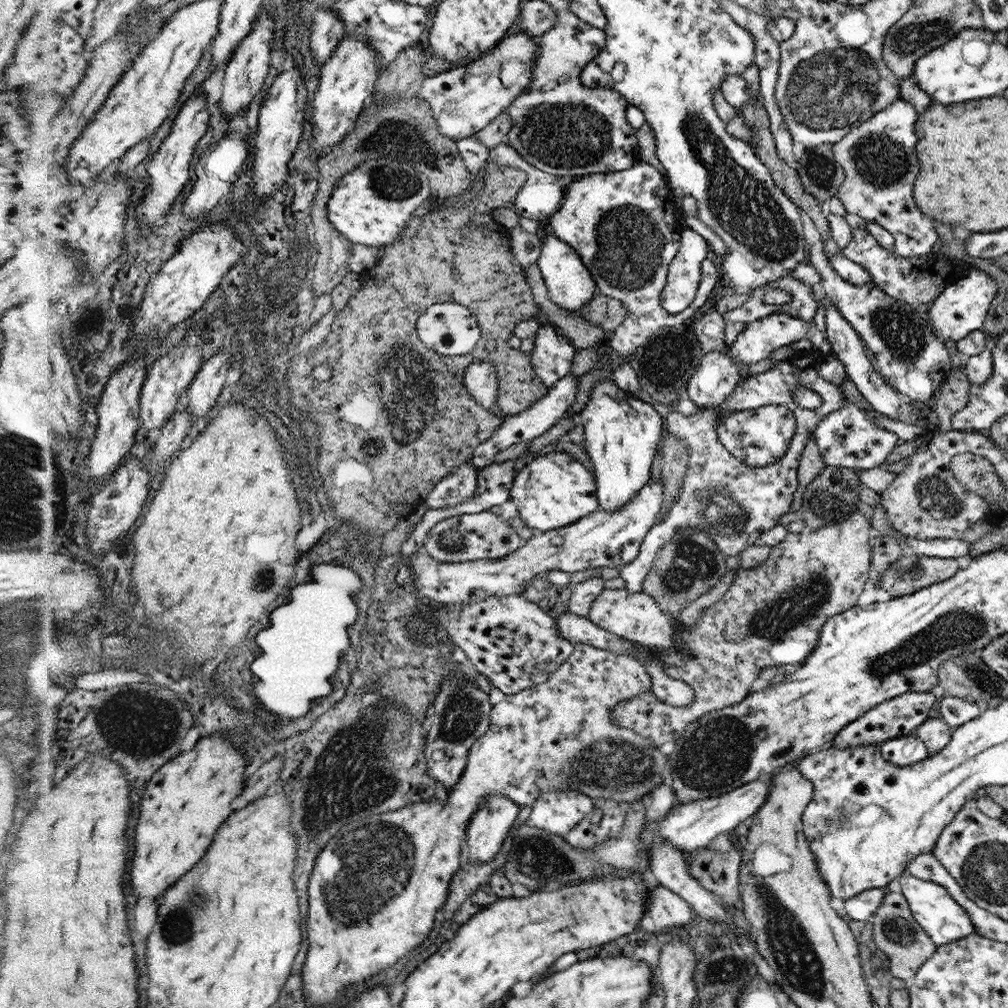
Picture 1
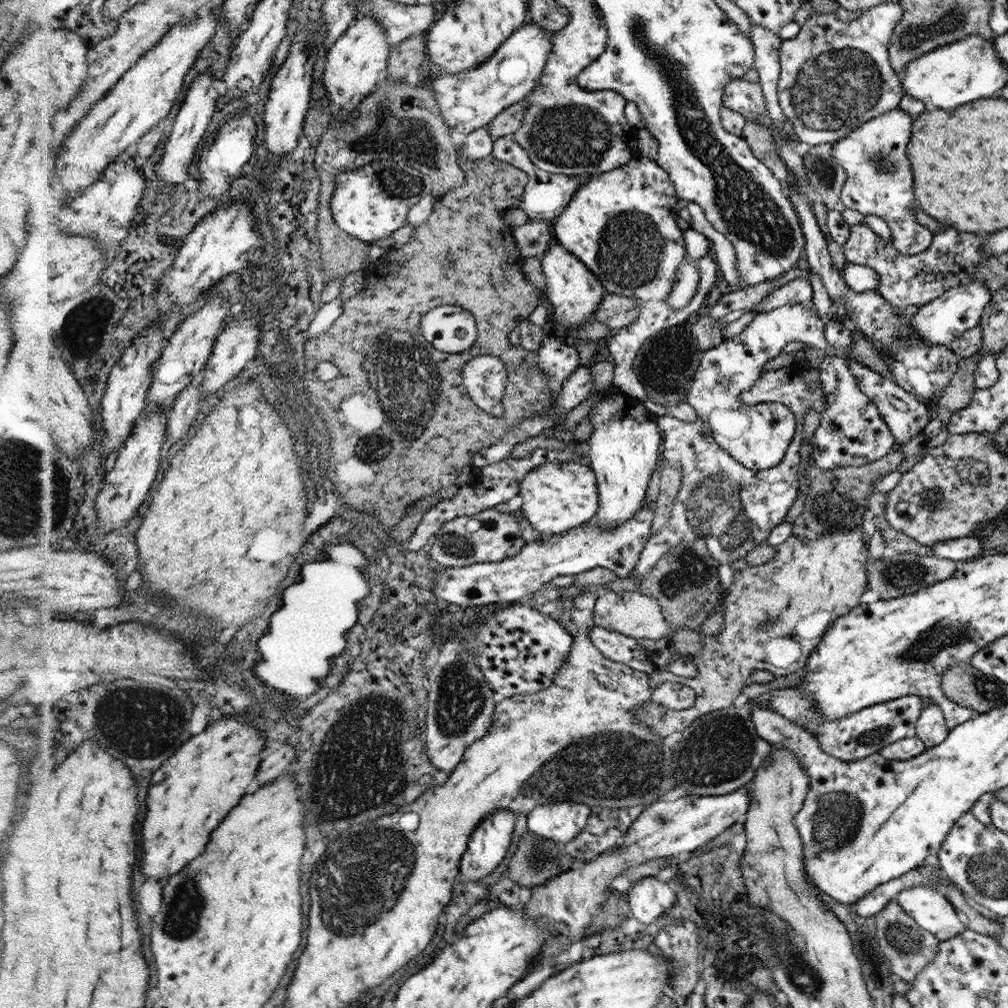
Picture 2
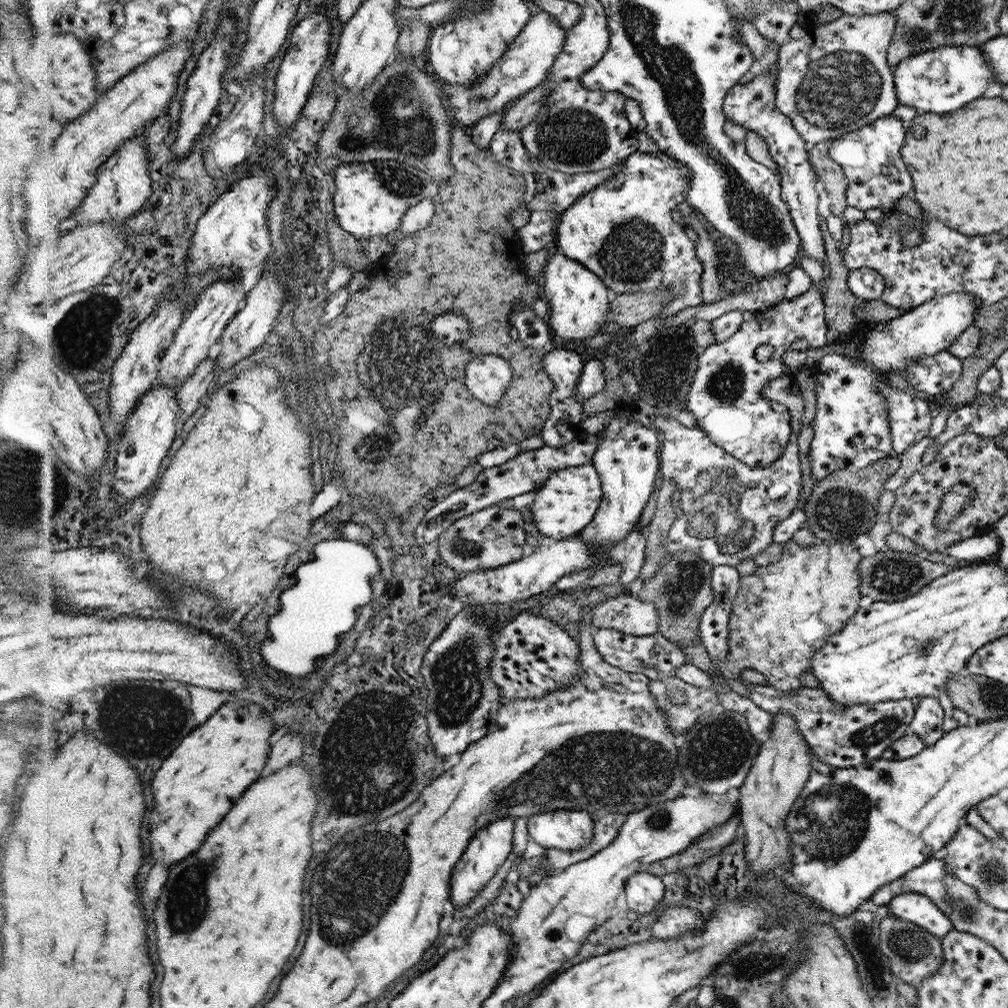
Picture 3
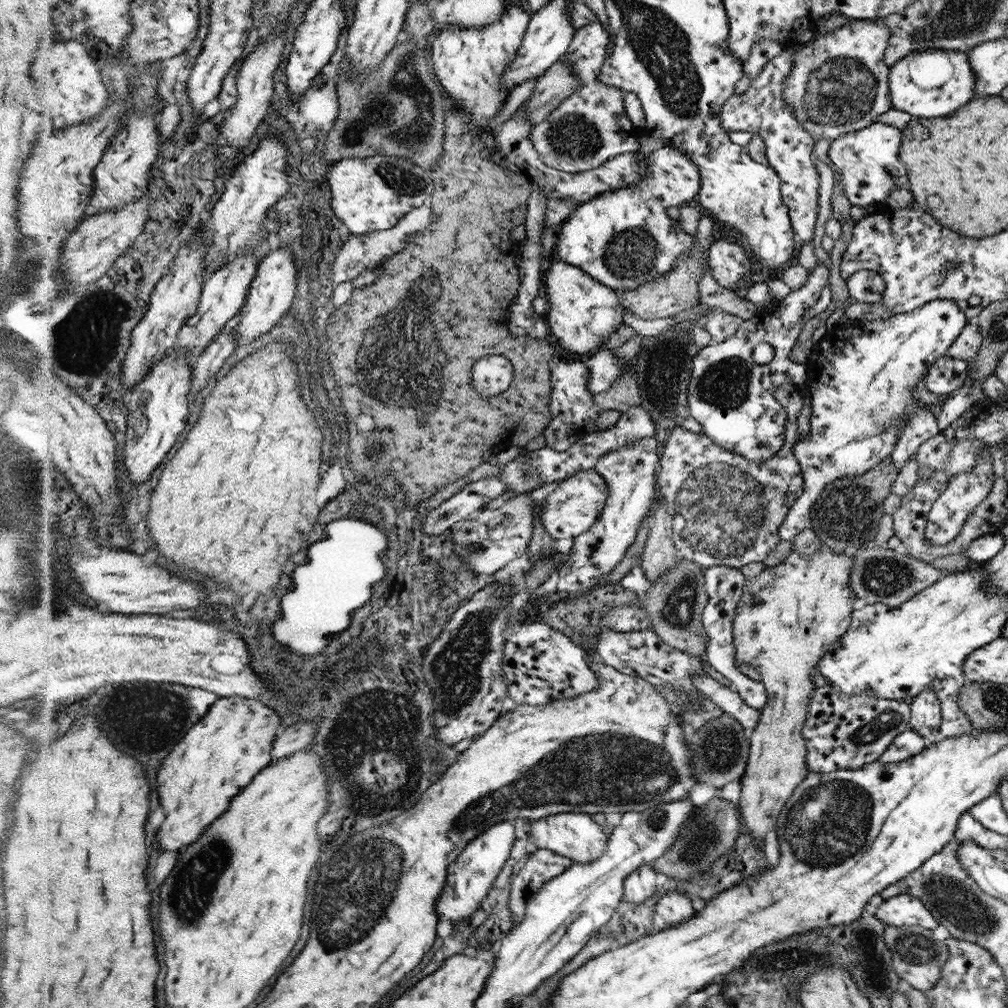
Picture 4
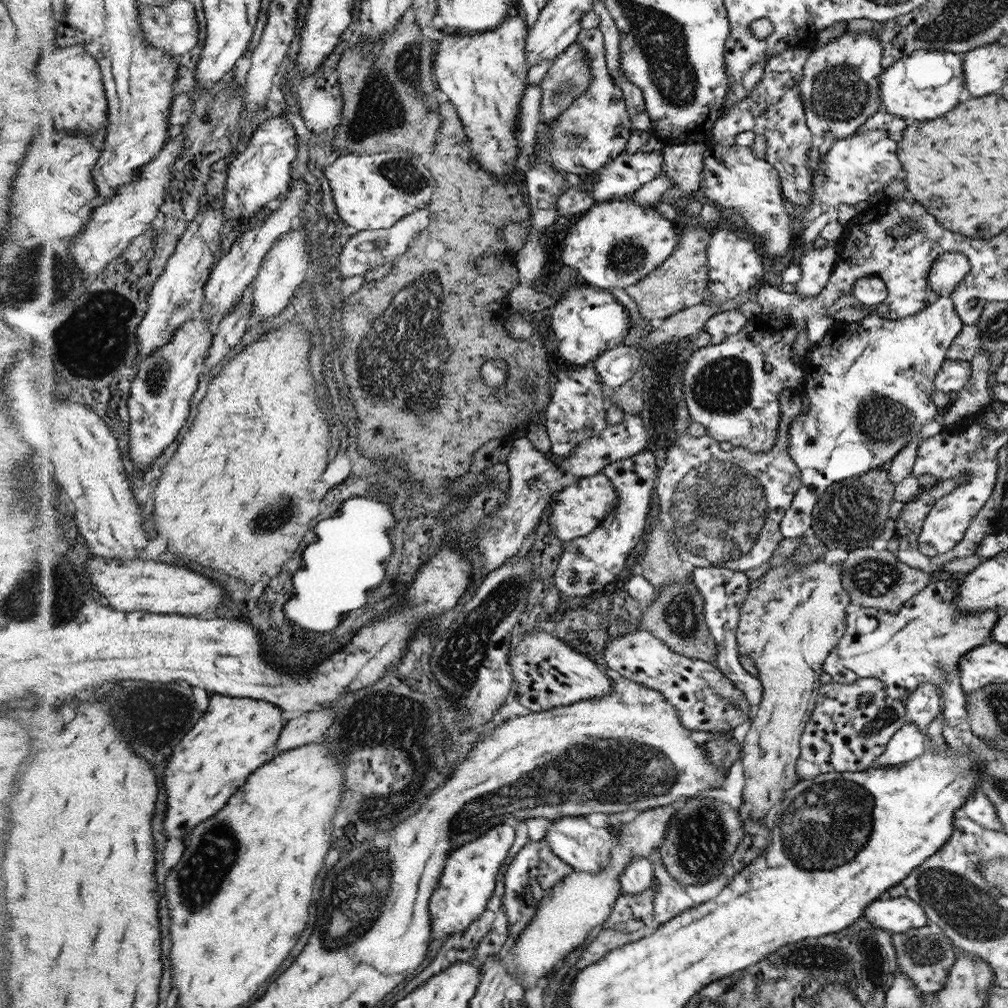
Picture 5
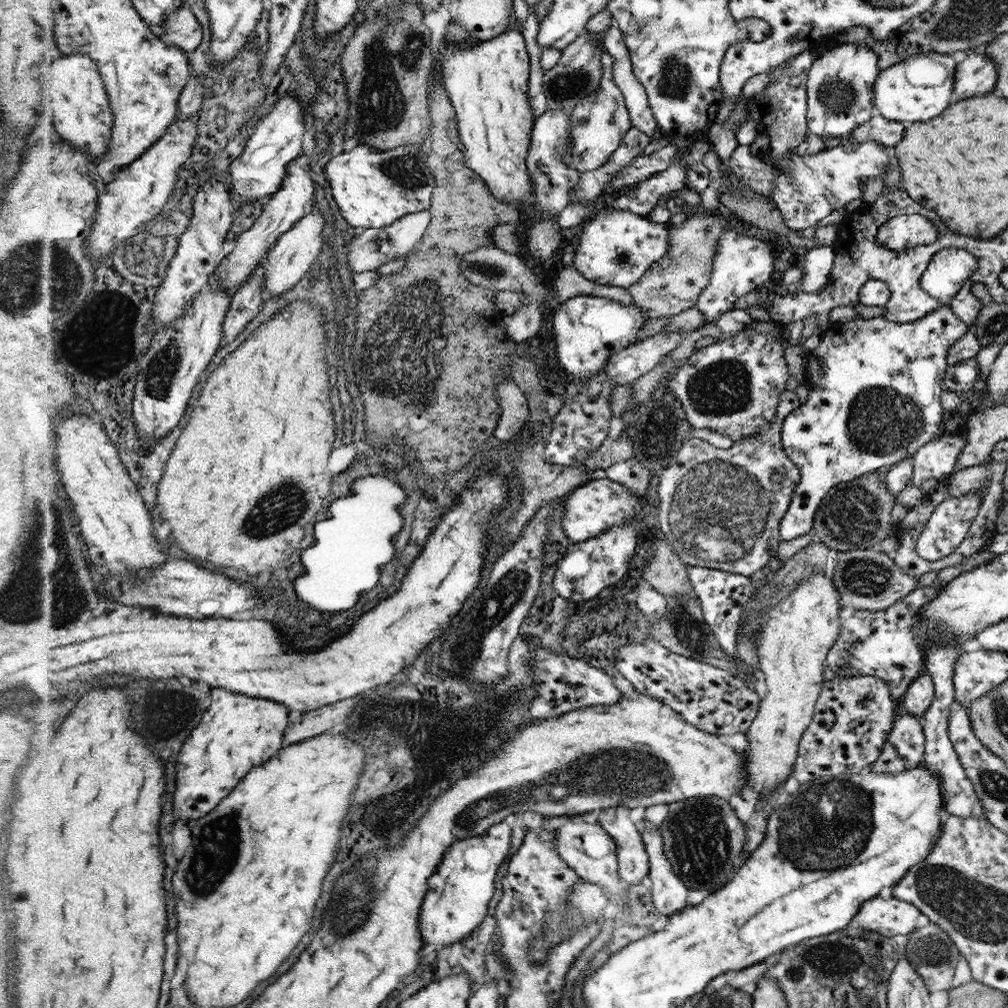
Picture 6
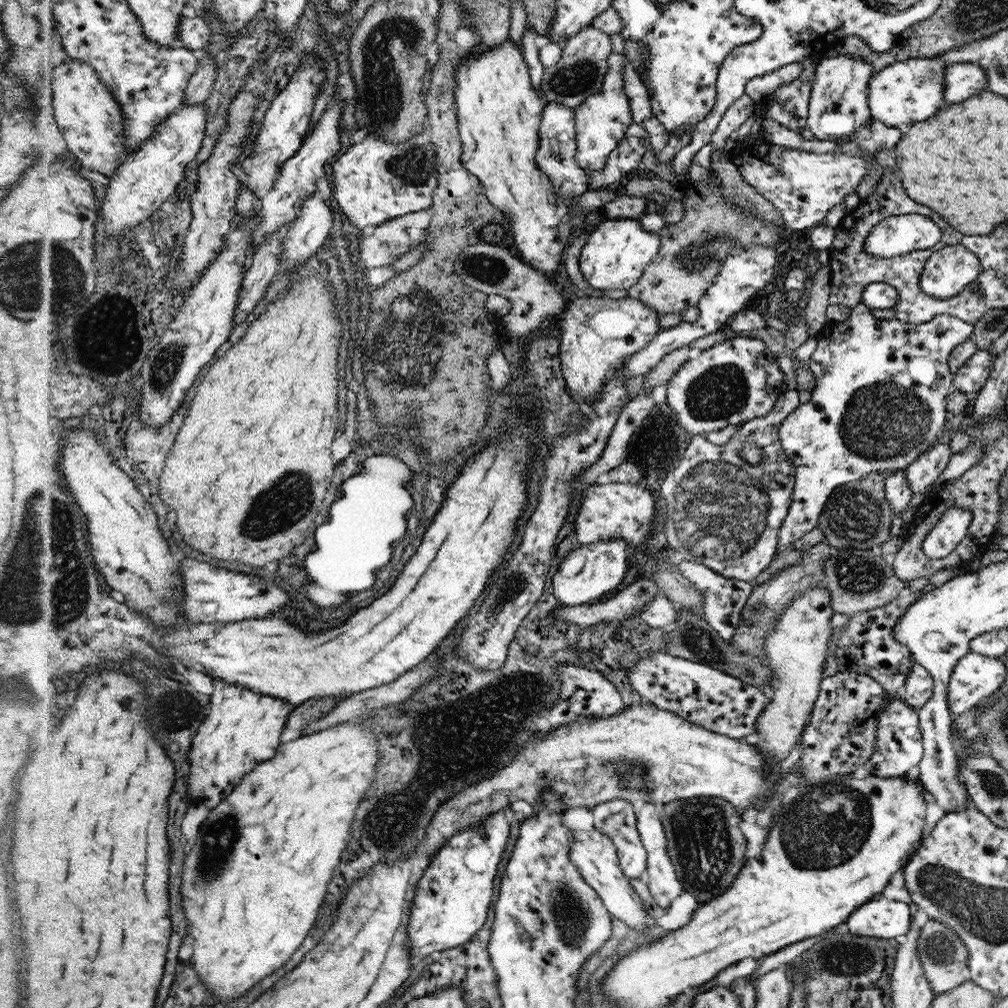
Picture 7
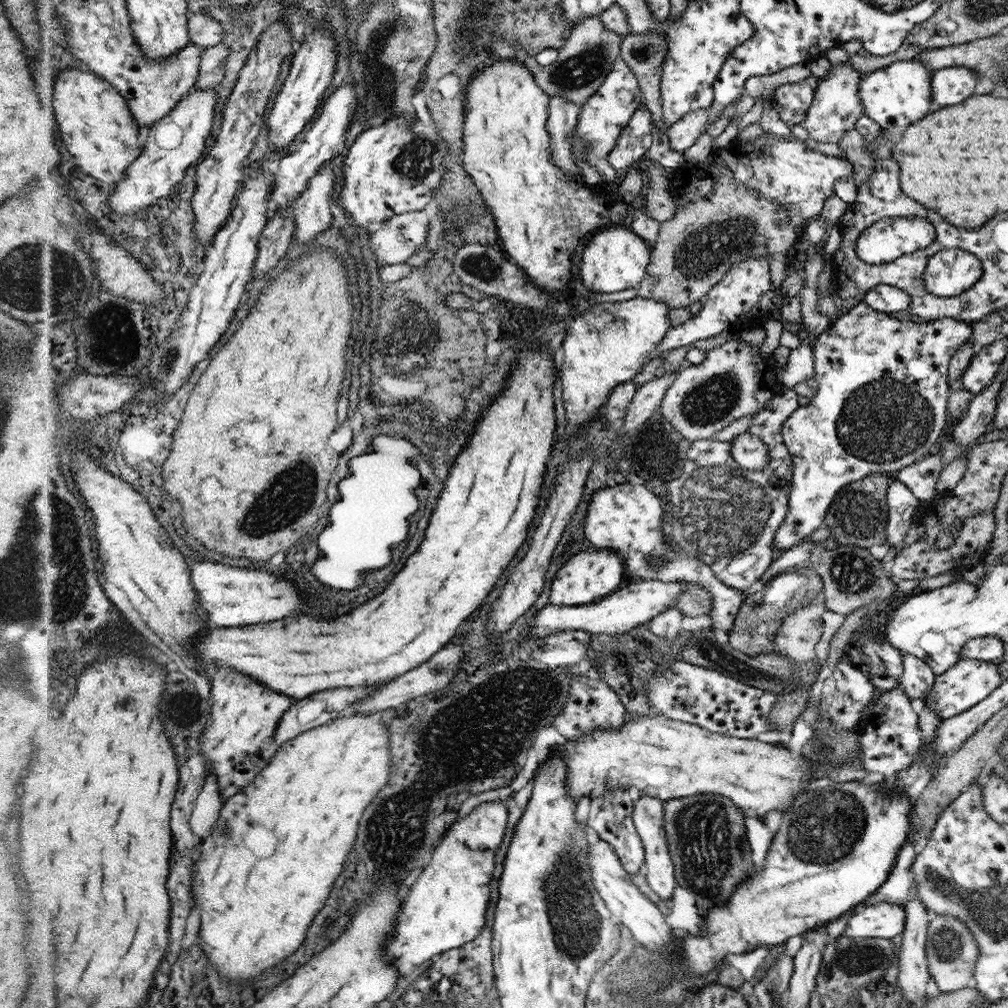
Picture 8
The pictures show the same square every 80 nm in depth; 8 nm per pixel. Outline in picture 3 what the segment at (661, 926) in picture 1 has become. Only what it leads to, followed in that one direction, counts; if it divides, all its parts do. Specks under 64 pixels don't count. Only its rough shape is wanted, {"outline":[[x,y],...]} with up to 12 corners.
{"outline":[[642,869],[625,881],[626,904],[648,914],[663,900],[660,876]]}

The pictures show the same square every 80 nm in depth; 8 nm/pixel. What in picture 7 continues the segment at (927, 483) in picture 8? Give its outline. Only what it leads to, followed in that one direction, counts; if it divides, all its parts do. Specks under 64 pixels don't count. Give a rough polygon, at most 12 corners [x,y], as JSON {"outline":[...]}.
{"outline":[[945,439],[923,452],[905,475],[913,492],[928,497],[952,455]]}

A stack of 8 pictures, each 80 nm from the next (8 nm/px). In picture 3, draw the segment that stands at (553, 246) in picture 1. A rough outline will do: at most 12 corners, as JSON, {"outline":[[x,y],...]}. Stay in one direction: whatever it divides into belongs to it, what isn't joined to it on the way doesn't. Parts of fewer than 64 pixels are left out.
{"outline":[[555,249],[542,276],[549,327],[581,343],[608,324],[612,293]]}

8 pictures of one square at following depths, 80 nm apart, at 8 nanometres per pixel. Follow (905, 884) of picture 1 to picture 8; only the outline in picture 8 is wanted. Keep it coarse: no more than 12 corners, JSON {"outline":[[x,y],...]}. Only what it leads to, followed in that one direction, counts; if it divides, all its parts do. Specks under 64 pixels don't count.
{"outline":[[879,902],[847,922],[852,938],[894,938],[905,932],[904,907]]}

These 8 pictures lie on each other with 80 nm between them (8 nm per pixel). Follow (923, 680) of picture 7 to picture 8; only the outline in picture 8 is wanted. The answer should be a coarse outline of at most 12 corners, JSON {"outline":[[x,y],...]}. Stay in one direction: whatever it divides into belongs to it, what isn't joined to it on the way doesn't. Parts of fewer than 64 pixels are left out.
{"outline":[[904,654],[900,687],[910,700],[925,700],[936,682],[933,667]]}

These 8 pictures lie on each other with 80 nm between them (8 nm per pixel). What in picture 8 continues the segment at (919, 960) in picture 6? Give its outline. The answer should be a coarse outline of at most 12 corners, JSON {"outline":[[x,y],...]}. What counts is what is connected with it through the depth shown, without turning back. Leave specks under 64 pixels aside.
{"outline":[[954,915],[933,916],[931,978],[942,993],[973,984],[979,946]]}

